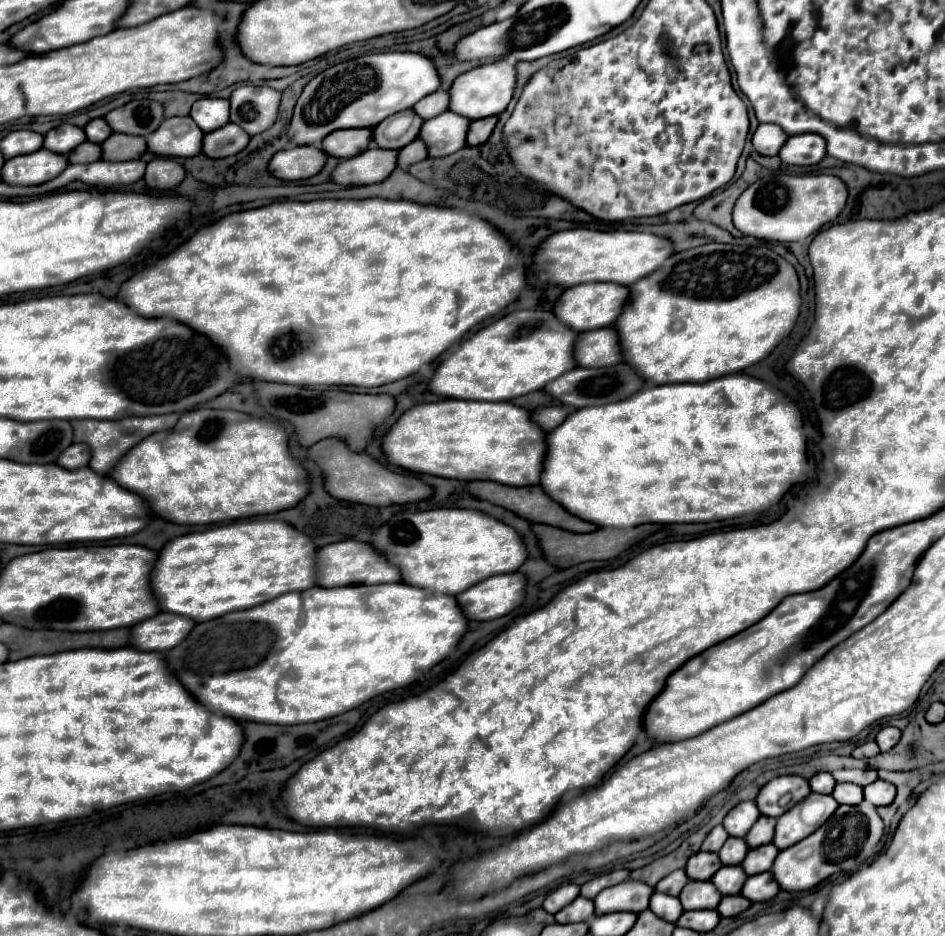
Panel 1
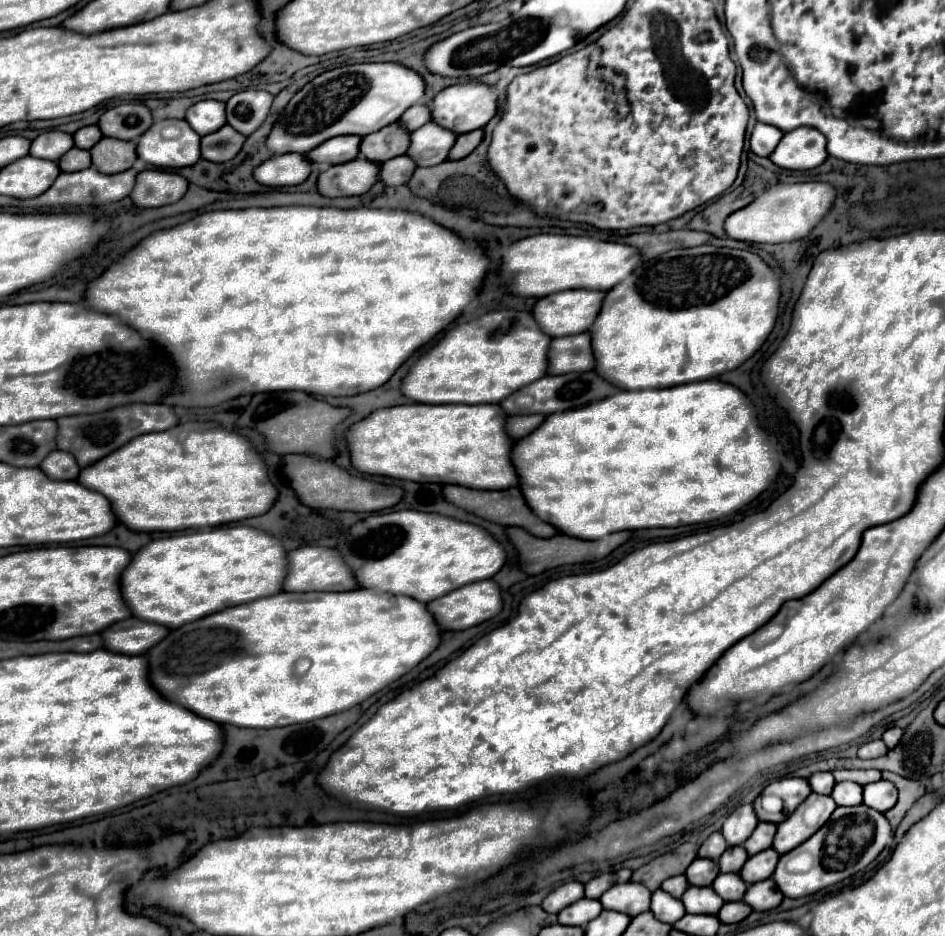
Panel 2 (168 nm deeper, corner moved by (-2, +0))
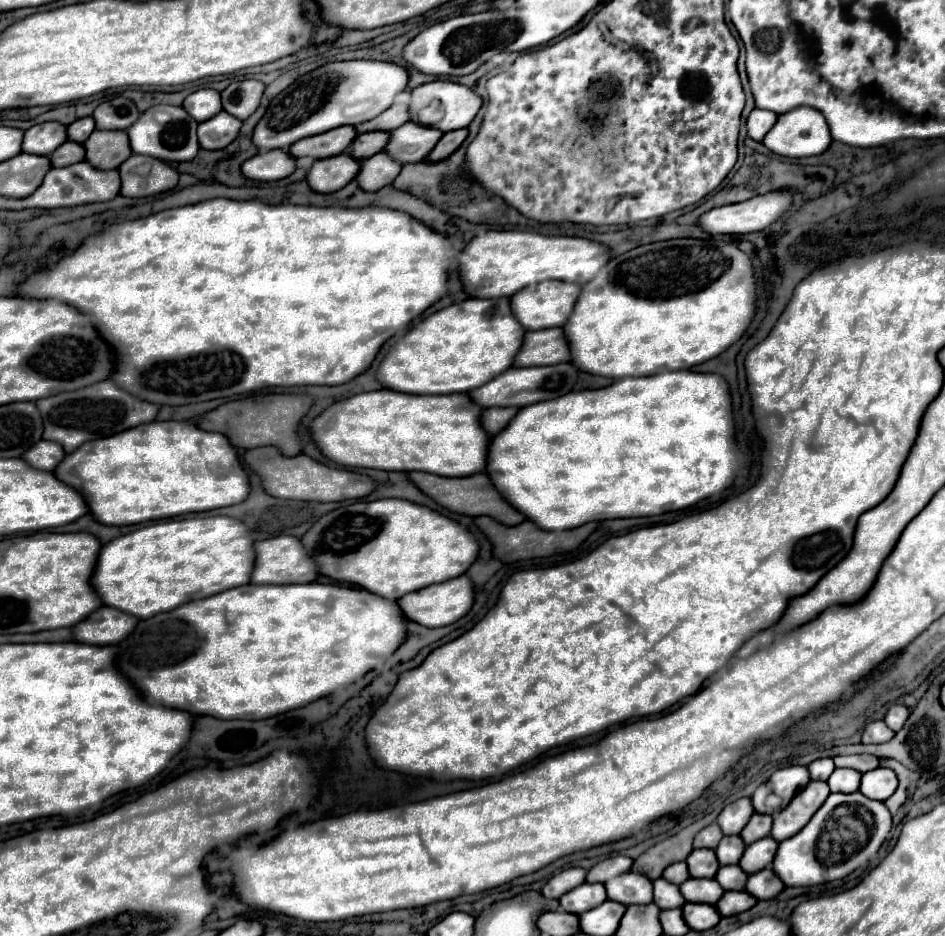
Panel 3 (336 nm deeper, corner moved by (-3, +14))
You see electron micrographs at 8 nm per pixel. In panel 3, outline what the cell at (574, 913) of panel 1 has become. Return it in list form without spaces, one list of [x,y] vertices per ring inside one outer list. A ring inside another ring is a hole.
[[[589,882],[581,884],[579,888],[567,892],[565,896],[559,898],[561,910],[571,912],[571,914],[583,914],[583,912],[587,912],[591,908],[597,908],[605,900],[607,900],[605,886],[603,884],[589,884]]]

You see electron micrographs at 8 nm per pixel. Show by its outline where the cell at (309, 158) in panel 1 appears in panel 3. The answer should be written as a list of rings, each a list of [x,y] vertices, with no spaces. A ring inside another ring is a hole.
[[[285,150],[259,152],[257,156],[249,158],[241,166],[247,178],[261,180],[261,182],[273,182],[273,180],[287,178],[295,172],[295,168],[297,168],[297,160]]]

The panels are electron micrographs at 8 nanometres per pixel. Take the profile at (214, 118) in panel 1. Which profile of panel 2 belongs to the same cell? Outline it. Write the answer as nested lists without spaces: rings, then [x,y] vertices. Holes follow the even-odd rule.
[[[202,100],[196,102],[194,106],[188,108],[186,112],[186,122],[190,122],[190,126],[200,134],[212,134],[214,130],[220,130],[226,124],[226,112],[224,112],[226,104],[224,102],[216,102],[216,100]]]

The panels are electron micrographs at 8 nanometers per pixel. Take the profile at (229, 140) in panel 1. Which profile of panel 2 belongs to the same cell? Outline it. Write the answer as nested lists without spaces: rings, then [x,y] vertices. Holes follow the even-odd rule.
[[[226,124],[218,132],[202,138],[202,144],[200,144],[202,158],[210,162],[228,162],[240,152],[244,140],[246,138],[242,134],[238,134],[234,128]]]

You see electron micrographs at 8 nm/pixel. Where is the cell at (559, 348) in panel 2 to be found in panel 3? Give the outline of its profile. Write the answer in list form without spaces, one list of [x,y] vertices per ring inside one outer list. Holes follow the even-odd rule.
[[[563,328],[527,332],[515,366],[543,366],[571,362],[571,348]]]

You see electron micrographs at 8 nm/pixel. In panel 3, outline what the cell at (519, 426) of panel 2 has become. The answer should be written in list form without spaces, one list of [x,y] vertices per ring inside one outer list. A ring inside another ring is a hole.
[[[487,408],[483,412],[483,422],[487,424],[491,436],[495,436],[499,430],[503,430],[509,420],[519,412],[519,408]]]

